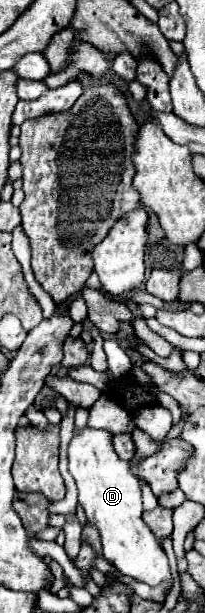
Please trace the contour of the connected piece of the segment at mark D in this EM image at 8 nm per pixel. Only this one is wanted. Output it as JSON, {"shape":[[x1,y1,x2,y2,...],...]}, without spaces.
{"shape":[[85,427,81,433,75,433,71,443,69,443,69,473,77,481,79,505,83,507,83,511,87,515,87,521,99,531,99,537,101,537,101,543,103,543,103,557,109,563,113,563,123,575,129,575,129,577,133,577,141,583,147,583,151,587,155,587,159,583,165,583,167,585,165,593,169,593,173,589,175,579,171,575,165,551,161,549,159,541,155,539,155,535,151,533,147,523,141,519,141,515,143,515,143,509,141,509,141,483,133,475,131,463,117,457,111,439,113,439,113,435,107,433,107,431]]}

